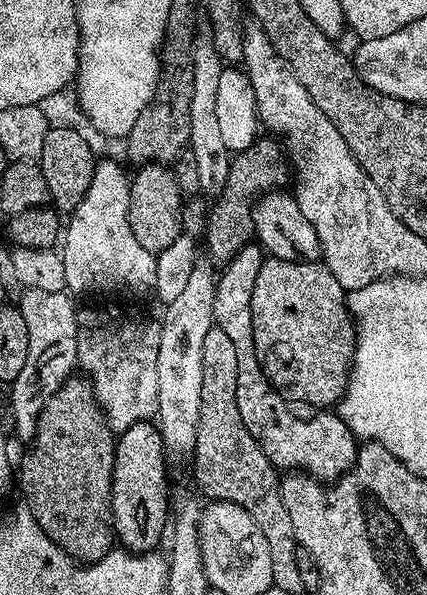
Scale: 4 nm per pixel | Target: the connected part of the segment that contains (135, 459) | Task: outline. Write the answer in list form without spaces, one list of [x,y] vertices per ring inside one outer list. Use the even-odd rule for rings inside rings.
[[[153,421],[137,422],[132,428],[121,431],[114,443],[114,475],[110,489],[110,503],[114,513],[114,532],[117,541],[131,554],[144,554],[159,549],[158,541],[163,541],[168,530],[168,506],[166,510],[166,461],[162,433]]]

